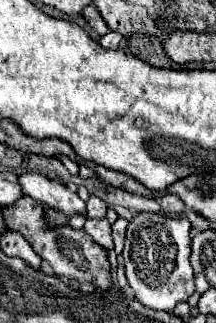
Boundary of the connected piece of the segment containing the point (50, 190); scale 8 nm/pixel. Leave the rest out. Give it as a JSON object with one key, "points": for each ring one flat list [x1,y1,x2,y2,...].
{"points":[[24,173,18,177,18,181,24,195,40,203,46,203,50,207,56,207,68,217,86,211,86,203,74,191,70,191,66,185,56,183,40,173]]}

